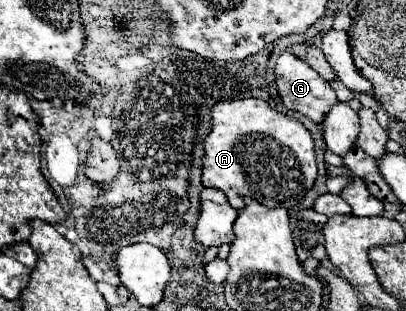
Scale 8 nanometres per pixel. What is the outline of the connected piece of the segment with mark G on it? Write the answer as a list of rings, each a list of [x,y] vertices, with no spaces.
[[[282,52],[276,58],[276,66],[274,66],[274,74],[276,74],[276,88],[278,88],[278,96],[282,100],[282,106],[286,110],[296,110],[304,116],[308,116],[312,122],[320,124],[326,116],[326,112],[330,110],[332,104],[338,102],[334,90],[330,88],[328,80],[324,80],[316,70],[312,70],[306,62],[302,62],[300,58],[296,58],[290,52]]]

